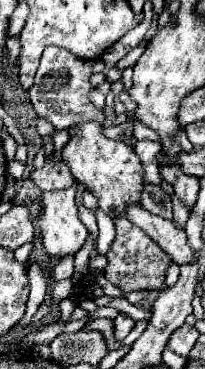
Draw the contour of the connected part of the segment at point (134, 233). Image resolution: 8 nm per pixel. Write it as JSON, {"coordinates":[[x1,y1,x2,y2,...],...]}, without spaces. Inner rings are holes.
{"coordinates":[[124,216,116,218,116,238,108,250,108,266,106,266,106,278,118,286,124,292,132,290,160,290,164,286,164,272,172,260,160,246,154,244,150,236,146,236,140,228,136,228,130,220]]}

